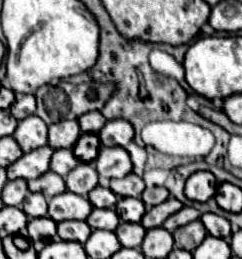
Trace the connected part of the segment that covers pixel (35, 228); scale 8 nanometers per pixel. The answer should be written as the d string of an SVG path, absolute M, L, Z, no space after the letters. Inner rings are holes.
M50 217L30 219L28 235L30 235L32 243L48 243L48 241L56 239L56 223Z

